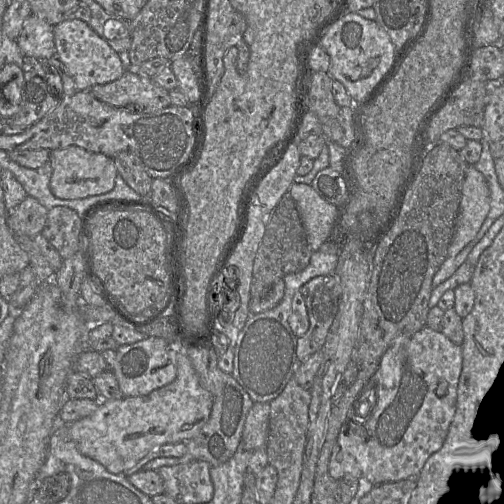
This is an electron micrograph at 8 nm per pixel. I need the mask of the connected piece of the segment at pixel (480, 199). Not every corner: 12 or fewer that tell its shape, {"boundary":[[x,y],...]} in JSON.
{"boundary":[[468,166],[448,257],[477,236],[490,210],[484,176]]}

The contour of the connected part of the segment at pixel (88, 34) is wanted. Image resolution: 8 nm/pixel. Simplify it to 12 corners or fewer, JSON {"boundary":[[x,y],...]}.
{"boundary":[[86,22],[53,27],[77,91],[122,77],[117,53]]}

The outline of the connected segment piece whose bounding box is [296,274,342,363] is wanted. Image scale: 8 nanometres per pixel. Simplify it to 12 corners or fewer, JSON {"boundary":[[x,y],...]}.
{"boundary":[[336,274],[300,288],[309,329],[298,337],[301,363],[321,350],[337,316],[342,287]]}

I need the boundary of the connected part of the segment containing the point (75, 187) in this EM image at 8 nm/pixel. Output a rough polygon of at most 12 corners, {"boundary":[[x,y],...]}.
{"boundary":[[76,145],[50,151],[51,192],[82,199],[110,192],[113,158]]}

